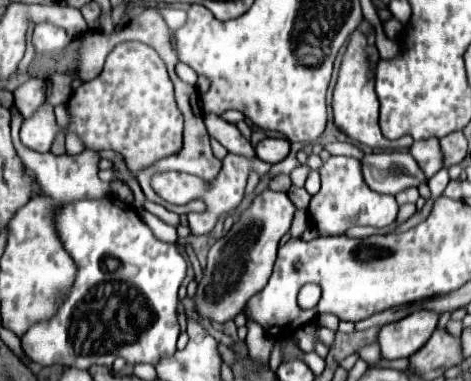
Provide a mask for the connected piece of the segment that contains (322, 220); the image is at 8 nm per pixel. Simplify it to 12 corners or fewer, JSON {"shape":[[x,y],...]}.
{"shape":[[331,157],[309,203],[315,227],[341,235],[353,225],[395,221],[391,195],[367,189],[361,161]]}

